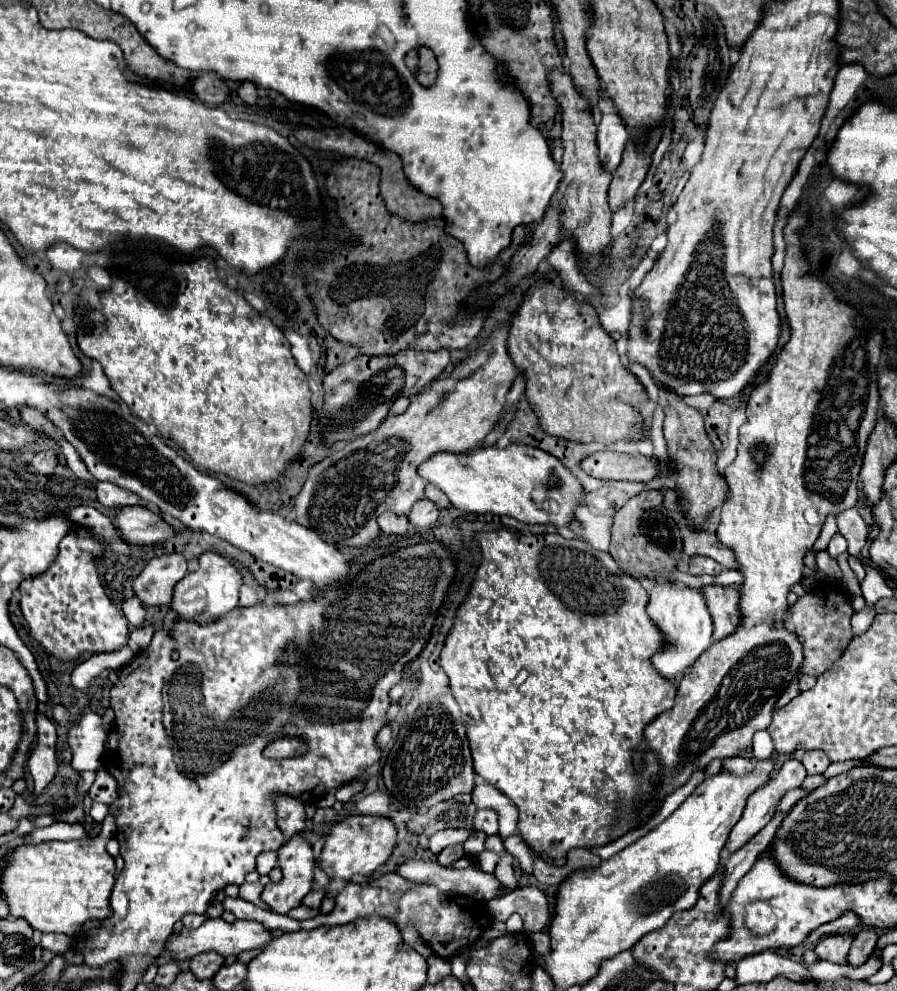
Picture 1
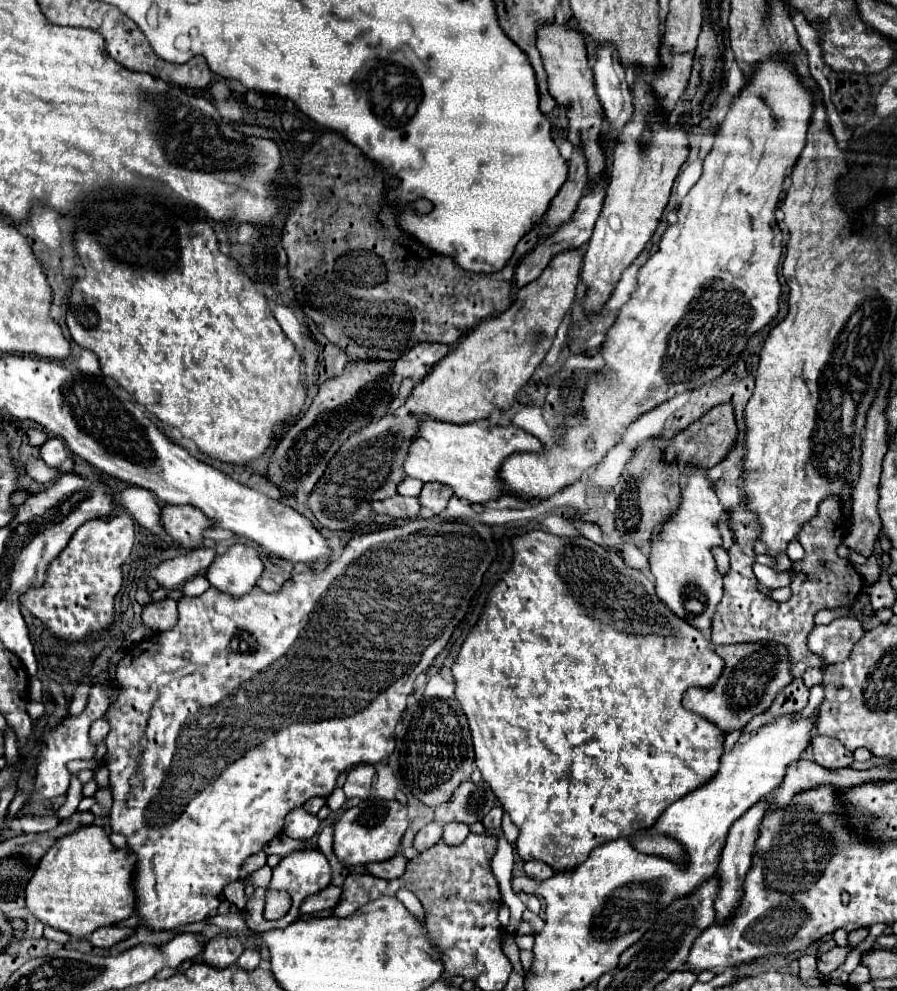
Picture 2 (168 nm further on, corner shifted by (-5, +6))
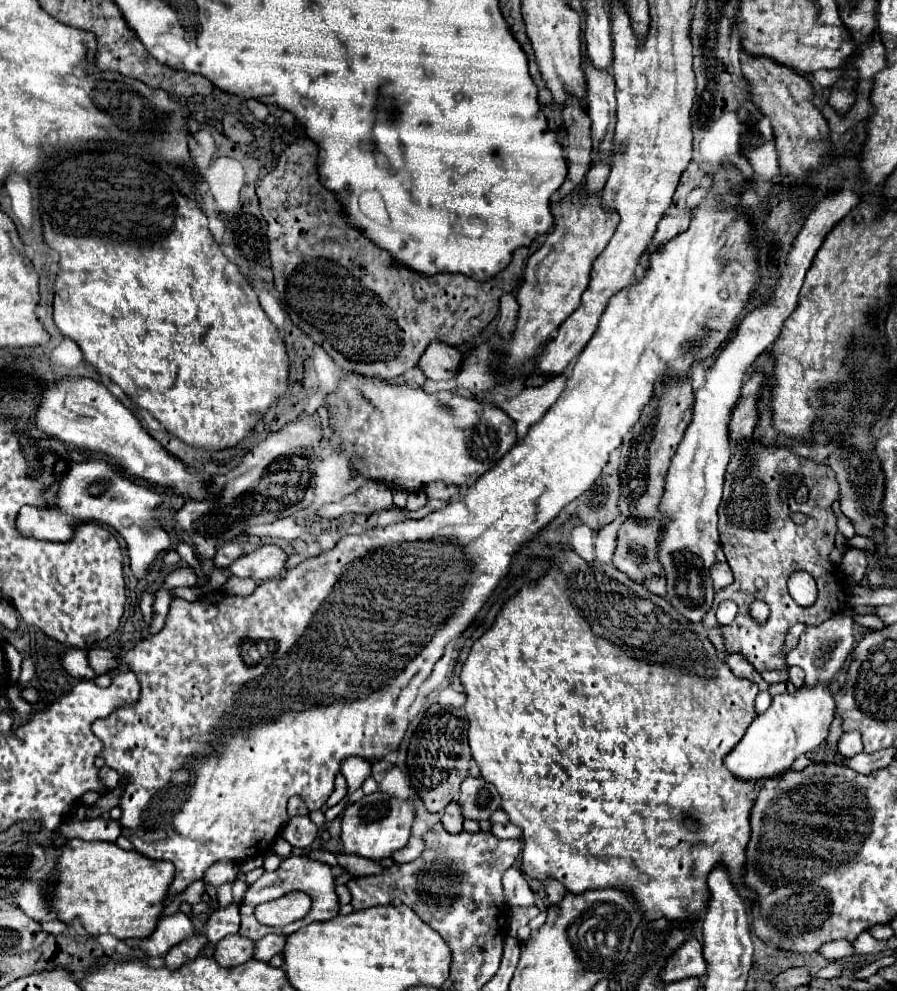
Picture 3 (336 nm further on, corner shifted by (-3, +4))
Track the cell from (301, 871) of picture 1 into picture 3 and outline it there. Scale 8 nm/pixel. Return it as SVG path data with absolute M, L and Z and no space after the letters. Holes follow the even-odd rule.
M290 855L290 857L282 859L282 863L280 863L280 867L276 871L270 871L270 873L266 871L254 885L248 887L248 891L244 895L244 901L240 905L240 917L242 917L240 935L248 937L252 941L256 941L256 939L260 939L260 937L264 937L268 933L290 935L290 933L298 931L300 927L306 927L306 925L310 925L314 921L328 921L328 919L336 917L338 909L340 909L340 905L338 905L338 897L334 893L334 877L332 877L330 867L326 863L322 863L322 861L314 861L314 859L306 857L306 855L302 855L302 857ZM288 891L304 891L304 893L308 893L312 897L312 909L310 909L310 913L306 917L302 917L300 921L294 921L292 925L286 925L286 927L268 927L268 925L258 923L256 917L254 917L256 905L264 903L264 901L270 901L270 899L276 899L276 897L282 897Z

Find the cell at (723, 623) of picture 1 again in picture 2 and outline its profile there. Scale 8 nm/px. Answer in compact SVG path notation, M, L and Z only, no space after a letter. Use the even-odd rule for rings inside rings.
M740 499L738 507L728 511L728 527L734 531L734 545L728 549L730 571L724 575L724 597L718 603L712 617L712 637L714 645L732 645L732 643L758 643L758 641L776 641L788 647L790 673L792 677L802 677L808 667L820 667L818 659L806 647L806 637L814 627L814 613L820 609L838 609L848 607L864 587L862 577L850 565L848 559L836 555L836 547L842 543L842 501L826 499L818 505L818 515L802 527L798 541L804 547L804 557L792 563L792 597L784 603L772 601L758 589L758 579L752 571L754 567L754 541L758 541L758 519L746 511L746 499Z

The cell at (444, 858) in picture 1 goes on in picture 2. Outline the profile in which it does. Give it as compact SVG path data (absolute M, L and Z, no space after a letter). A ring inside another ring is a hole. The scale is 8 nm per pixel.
M446 823L442 837L444 837L444 841L450 843L450 845L460 845L460 843L466 839L468 833L470 833L470 829L468 829L468 825L464 825L464 823Z

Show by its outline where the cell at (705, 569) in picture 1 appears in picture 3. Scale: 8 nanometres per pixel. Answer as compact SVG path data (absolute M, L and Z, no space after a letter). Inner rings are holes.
M726 561L712 565L712 581L716 583L716 589L722 589L732 583L732 571Z

